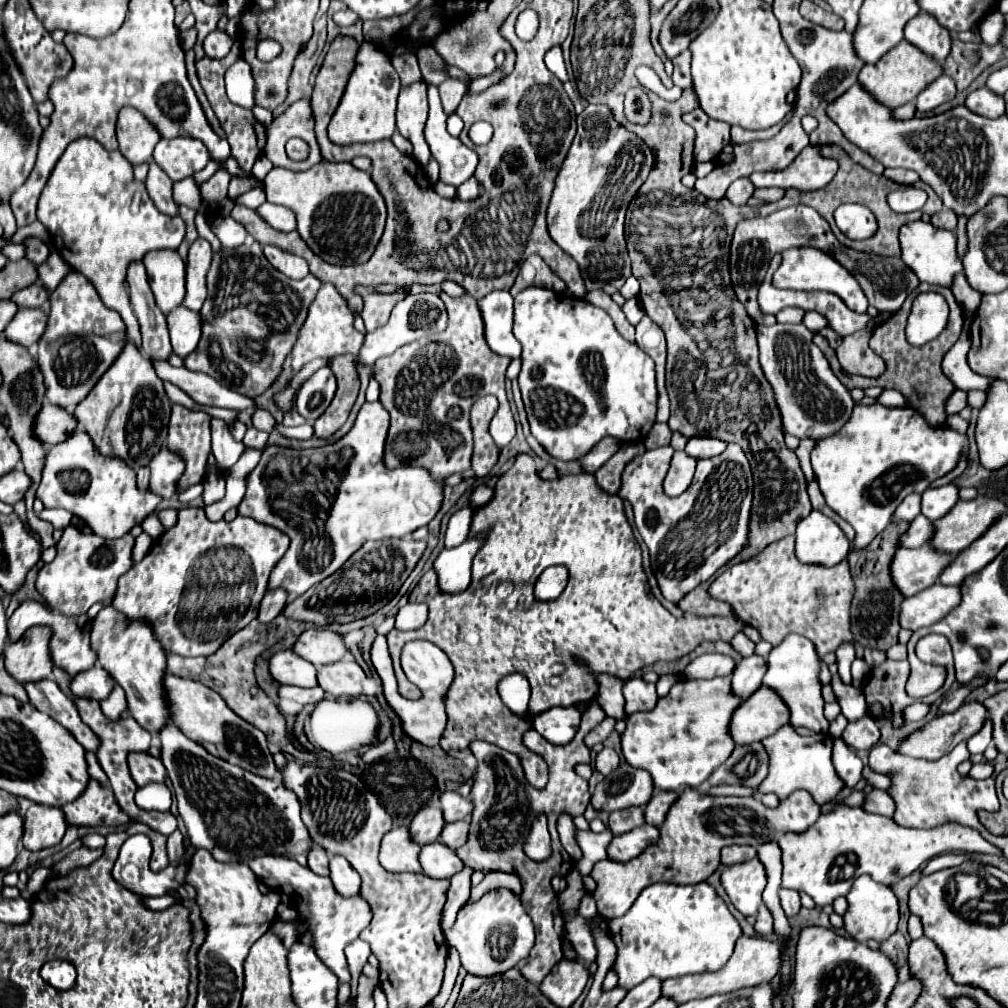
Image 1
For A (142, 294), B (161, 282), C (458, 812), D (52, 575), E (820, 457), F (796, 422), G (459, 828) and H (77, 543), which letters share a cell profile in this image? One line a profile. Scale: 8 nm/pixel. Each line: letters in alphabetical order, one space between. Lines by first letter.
A
B
C
D H
E
F
G

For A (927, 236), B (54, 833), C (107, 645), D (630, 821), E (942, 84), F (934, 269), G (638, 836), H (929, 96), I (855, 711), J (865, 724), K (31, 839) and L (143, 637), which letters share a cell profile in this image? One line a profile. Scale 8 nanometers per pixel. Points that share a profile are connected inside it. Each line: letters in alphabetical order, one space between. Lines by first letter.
A F
B K
C L
D
E H
G
I
J

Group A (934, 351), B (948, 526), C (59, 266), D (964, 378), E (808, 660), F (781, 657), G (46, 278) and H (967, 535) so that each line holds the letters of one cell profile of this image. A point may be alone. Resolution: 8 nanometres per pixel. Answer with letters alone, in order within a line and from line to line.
A
B H
C G
D
E F

